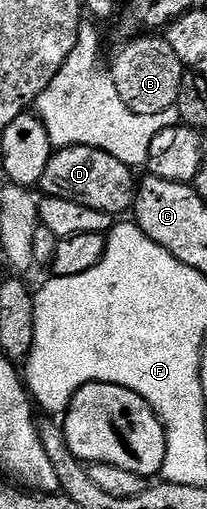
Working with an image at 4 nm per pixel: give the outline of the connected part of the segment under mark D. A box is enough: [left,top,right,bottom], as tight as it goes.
[39,146,139,218]

